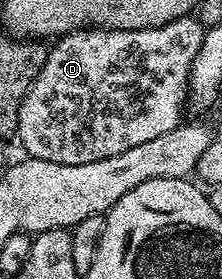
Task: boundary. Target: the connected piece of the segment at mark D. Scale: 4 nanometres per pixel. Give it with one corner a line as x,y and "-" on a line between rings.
188,16
178,18
164,26
157,28
141,28
140,30
104,30
102,28
88,28
75,30
72,34
62,35
48,49
47,59
37,72
25,100
21,100
19,113
19,128
17,139
27,149
26,153
33,158
49,160
53,164
89,164
93,160
105,160
109,156
121,156
121,152
129,152
129,148
137,148
137,144
145,144
145,140
153,140
157,136
165,136
172,128
180,125
183,114
183,102
189,98
189,83
191,80
191,65
203,43
205,27
198,17

